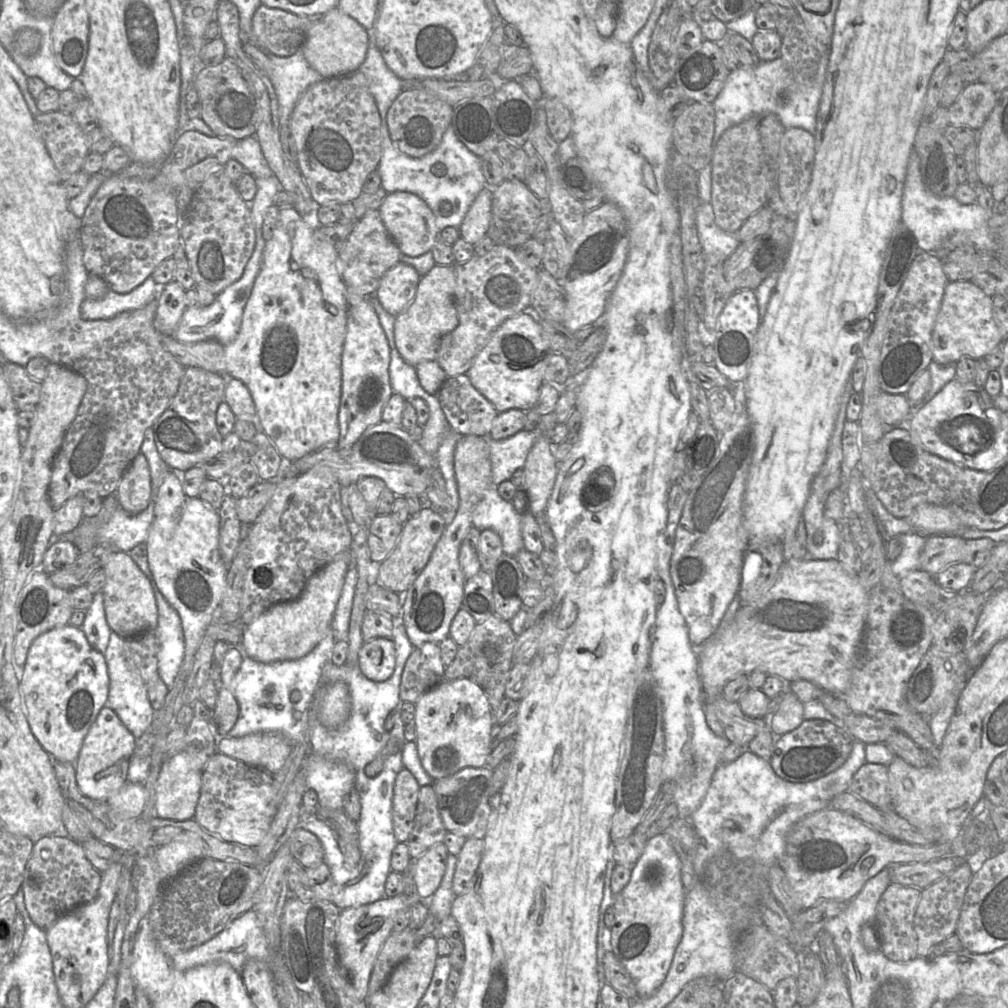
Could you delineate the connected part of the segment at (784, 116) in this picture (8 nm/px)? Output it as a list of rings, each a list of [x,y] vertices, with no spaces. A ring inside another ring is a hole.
[[[821,55],[818,69],[810,79],[794,75],[781,57],[772,61],[760,61],[755,66],[740,66],[731,71],[722,90],[712,103],[715,111],[714,147],[730,127],[750,116],[767,113],[775,114],[786,129],[798,127],[815,136],[827,67],[826,57]]]

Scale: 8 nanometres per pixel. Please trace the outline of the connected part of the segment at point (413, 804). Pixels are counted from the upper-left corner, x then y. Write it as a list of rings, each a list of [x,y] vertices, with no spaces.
[[[406,768],[398,773],[392,800],[392,823],[397,842],[406,842],[414,826],[420,785]]]

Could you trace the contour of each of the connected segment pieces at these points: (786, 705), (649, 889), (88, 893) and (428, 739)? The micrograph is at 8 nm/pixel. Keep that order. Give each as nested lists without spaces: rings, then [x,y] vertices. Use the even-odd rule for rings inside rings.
[[[788,690],[777,711],[769,718],[772,733],[779,737],[796,729],[804,721],[803,713],[803,703]]]
[[[654,833],[633,867],[629,883],[615,895],[612,952],[633,979],[638,998],[651,996],[663,984],[682,939],[687,890],[682,883],[681,866],[670,838],[664,833]]]
[[[44,836],[34,843],[21,888],[30,918],[46,931],[63,914],[92,901],[101,883],[100,873],[87,859],[80,843],[70,836]]]
[[[468,678],[442,680],[415,703],[416,744],[419,759],[434,779],[466,767],[484,767],[491,753],[493,712],[483,689]]]

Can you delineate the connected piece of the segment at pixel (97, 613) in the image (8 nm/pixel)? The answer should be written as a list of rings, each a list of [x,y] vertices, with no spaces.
[[[102,591],[94,595],[93,602],[85,612],[81,626],[90,645],[104,655],[112,630],[108,625]]]

